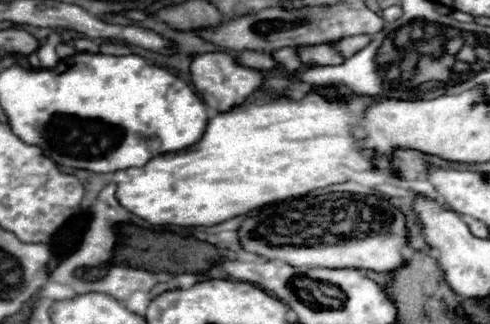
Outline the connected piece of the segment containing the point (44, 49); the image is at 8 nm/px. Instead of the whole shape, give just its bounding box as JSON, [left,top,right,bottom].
[37,34,61,68]

